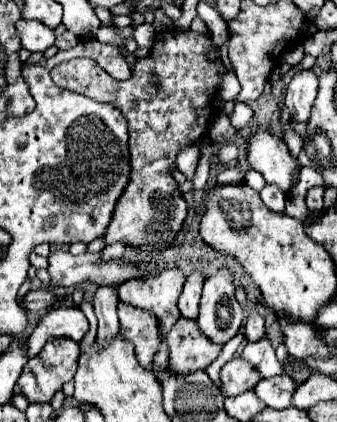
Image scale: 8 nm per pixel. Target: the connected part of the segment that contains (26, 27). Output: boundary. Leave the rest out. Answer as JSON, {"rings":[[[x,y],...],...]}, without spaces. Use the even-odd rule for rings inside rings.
{"rings":[[[18,20],[16,30],[22,40],[22,48],[28,52],[44,52],[54,44],[54,30],[36,20]]]}

